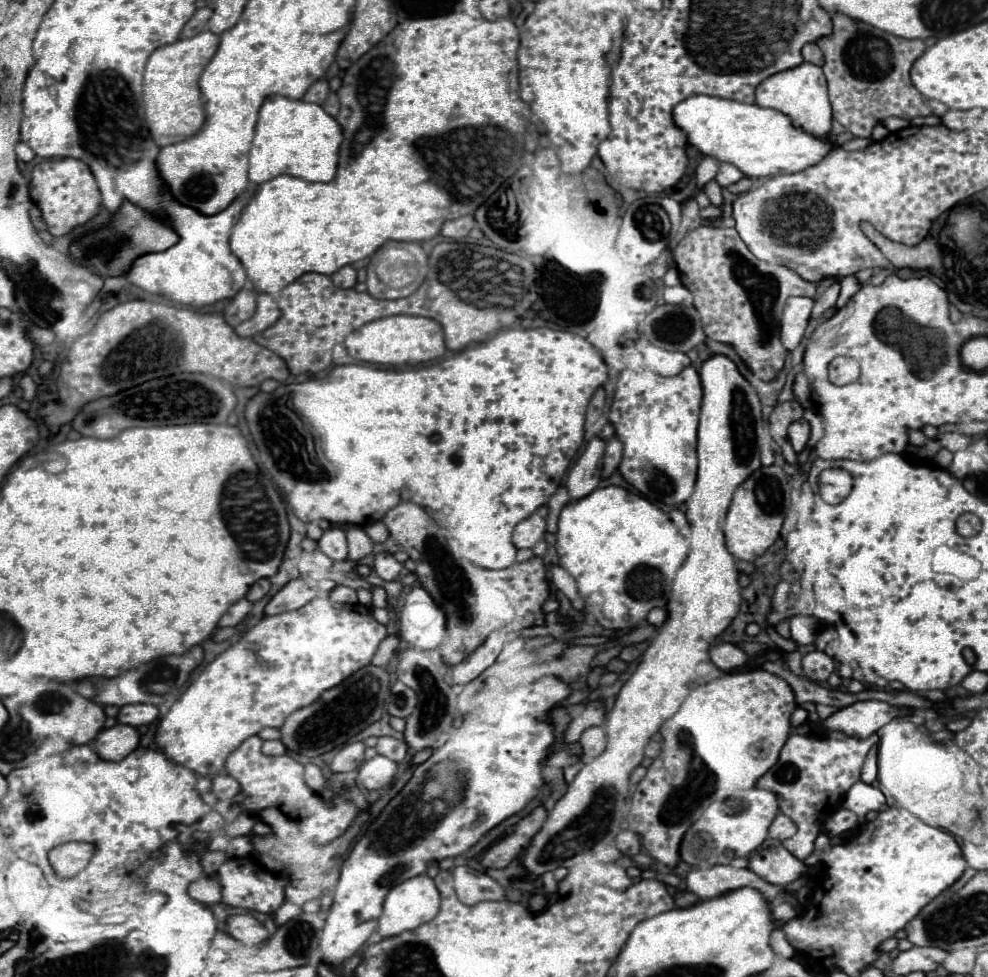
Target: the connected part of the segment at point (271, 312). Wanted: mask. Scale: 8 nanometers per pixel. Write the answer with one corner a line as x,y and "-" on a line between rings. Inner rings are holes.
259,294
257,296
257,310
255,310
253,318
241,322
235,328
235,332
241,338
249,338
249,336
255,336
255,334
267,330
269,326
273,326
277,322
277,318
279,318
279,308
273,302
273,298
269,294

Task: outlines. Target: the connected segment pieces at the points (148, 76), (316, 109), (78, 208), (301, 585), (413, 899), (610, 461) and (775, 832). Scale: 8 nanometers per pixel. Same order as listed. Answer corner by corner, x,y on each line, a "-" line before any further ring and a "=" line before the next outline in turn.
207,30
193,38
181,38
173,44
161,46
149,56
143,76
145,118
151,138
159,146
177,144
197,134
205,124
205,108
199,92
199,76
205,64
217,52
217,46
219,46
219,36
=
269,96
259,110
255,138
247,154
247,178
253,184
263,184
275,176
289,174
307,182
331,182
337,172
341,142
343,130
339,122
319,104
=
59,158
59,160
45,160
39,162
31,172
31,200
43,214
47,224
47,232
51,236
65,236
73,228
85,224
93,216
97,216
103,206
103,196
99,194
97,182
89,170
89,166
75,158
=
295,578
291,582
287,582
265,606
265,614
273,616
273,614
281,614
287,610
297,610
303,604
307,604
309,600
313,600
317,596
317,588
311,588
305,580
=
427,874
409,878
397,884
395,888
391,888
391,892
387,894
383,914
377,920
377,934
381,938
391,938
405,930
415,930
417,926
433,920
437,912
439,912
439,890
435,888
435,882
=
611,436
607,440
607,448
605,448
605,456
603,456
603,476
611,476
619,462
621,462
621,452
623,452
623,446
621,446
621,440
617,436
=
777,814
775,820
769,826
769,836
775,838
775,840
781,840
781,842
787,840
787,838
791,838
795,832
797,832
797,826
785,814

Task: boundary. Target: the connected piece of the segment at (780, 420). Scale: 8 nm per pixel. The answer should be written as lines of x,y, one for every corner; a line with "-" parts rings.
783,402
783,404
777,404
771,418
769,418
769,428
771,428
771,436
773,440
781,446
783,450
783,456
787,460
787,464
795,464
797,462
797,454
787,438
787,428
791,422
799,420
803,416
803,408
799,402

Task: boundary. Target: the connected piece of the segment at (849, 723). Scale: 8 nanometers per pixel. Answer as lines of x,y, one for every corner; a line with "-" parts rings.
877,700
855,702
823,718
821,726
825,730
839,730
853,738
869,738
883,724
897,718
899,714
901,714
901,708
895,708
887,702
877,702

